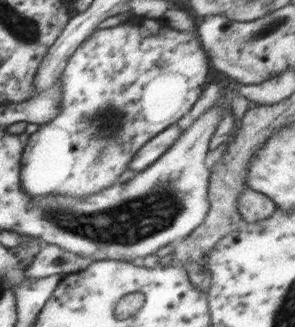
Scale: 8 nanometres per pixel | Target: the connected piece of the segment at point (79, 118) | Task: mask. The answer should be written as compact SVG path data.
M133 16L131 20L124 23L114 25L112 28L102 28L95 30L85 41L74 51L69 58L67 66L60 77L60 89L62 89L62 104L60 104L60 112L56 118L52 118L50 123L41 124L38 130L31 134L28 138L26 146L22 152L21 158L21 188L30 197L42 197L44 195L70 195L72 197L86 197L98 193L110 185L115 184L116 178L124 171L128 170L130 161L134 159L134 154L139 151L148 140L174 125L182 116L188 113L195 102L200 98L204 84L206 82L206 74L208 74L209 58L207 52L200 44L200 39L195 31L180 31L173 29L172 26L160 26L156 18L145 18L137 20Z

